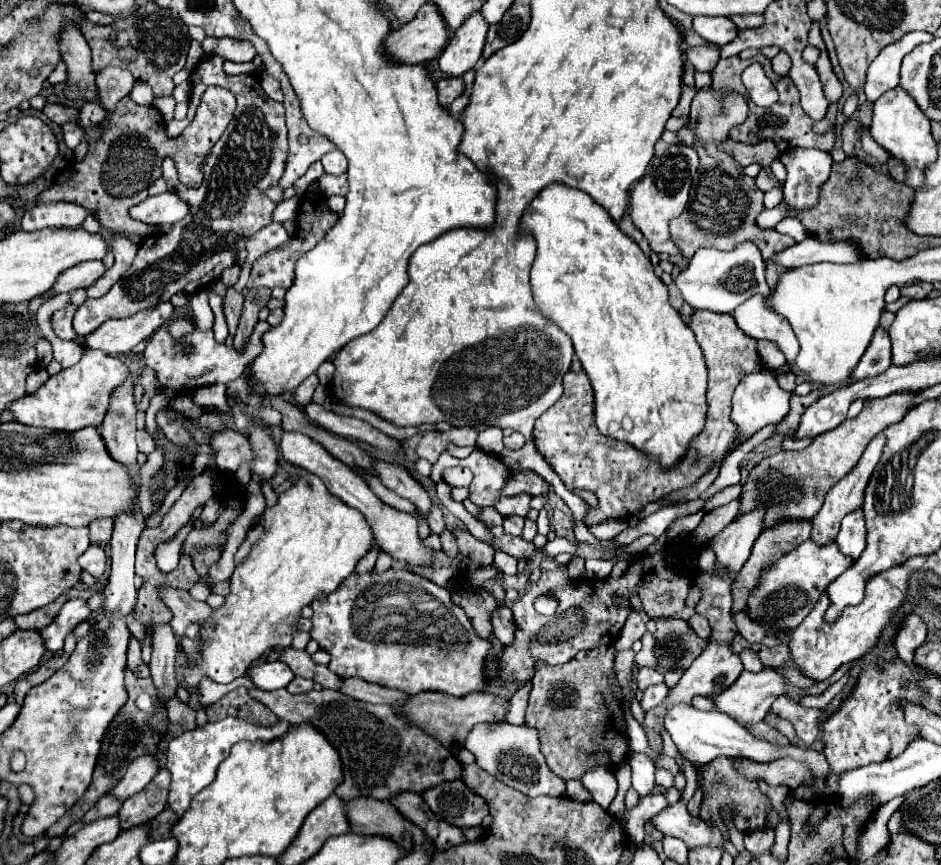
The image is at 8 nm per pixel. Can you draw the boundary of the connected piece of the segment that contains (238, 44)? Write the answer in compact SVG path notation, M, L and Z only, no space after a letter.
M206 37L202 41L202 47L204 47L204 53L208 53L208 55L220 55L224 59L238 61L238 63L246 63L256 57L256 51L250 43L228 39L228 37L224 37L224 39Z

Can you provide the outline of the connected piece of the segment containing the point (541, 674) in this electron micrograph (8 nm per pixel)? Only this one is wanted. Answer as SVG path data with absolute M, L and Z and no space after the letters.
M600 645L596 649L590 649L586 659L583 658L582 661L572 659L564 665L536 663L536 673L532 677L532 691L526 711L526 725L538 729L540 751L546 757L548 767L562 779L580 779L594 765L606 765L614 769L614 765L620 765L620 761L626 759L628 737L626 727L622 723L624 713L612 689L608 687L608 677L614 667L614 653L614 647Z

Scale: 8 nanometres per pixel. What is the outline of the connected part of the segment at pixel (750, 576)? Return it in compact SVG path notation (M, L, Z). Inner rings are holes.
M784 519L780 521L778 525L770 527L770 529L764 529L760 533L760 537L756 539L754 547L752 547L752 553L750 553L750 559L744 563L744 567L740 569L740 573L734 577L732 581L732 615L738 613L738 611L746 611L748 609L748 597L750 597L750 591L758 585L760 577L764 575L766 567L768 565L774 565L778 559L782 559L786 553L790 553L792 549L796 549L802 541L810 539L810 531L812 531L812 521L804 521L804 519Z

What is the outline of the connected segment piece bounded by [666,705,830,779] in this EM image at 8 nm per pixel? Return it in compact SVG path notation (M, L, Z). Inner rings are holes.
M676 705L668 715L666 715L666 729L672 735L678 751L684 755L684 759L688 759L694 767L702 767L706 763L710 763L712 759L716 759L718 755L728 755L728 757L746 757L752 761L760 761L760 763L768 763L768 761L776 761L776 759L784 759L784 757L792 757L798 761L806 761L814 773L814 777L822 777L828 779L830 775L830 767L824 759L824 755L820 751L814 749L806 749L806 747L774 747L768 741L756 739L752 737L740 723L736 723L734 719L730 719L724 713L718 711L698 711L694 707L686 707L686 705Z

